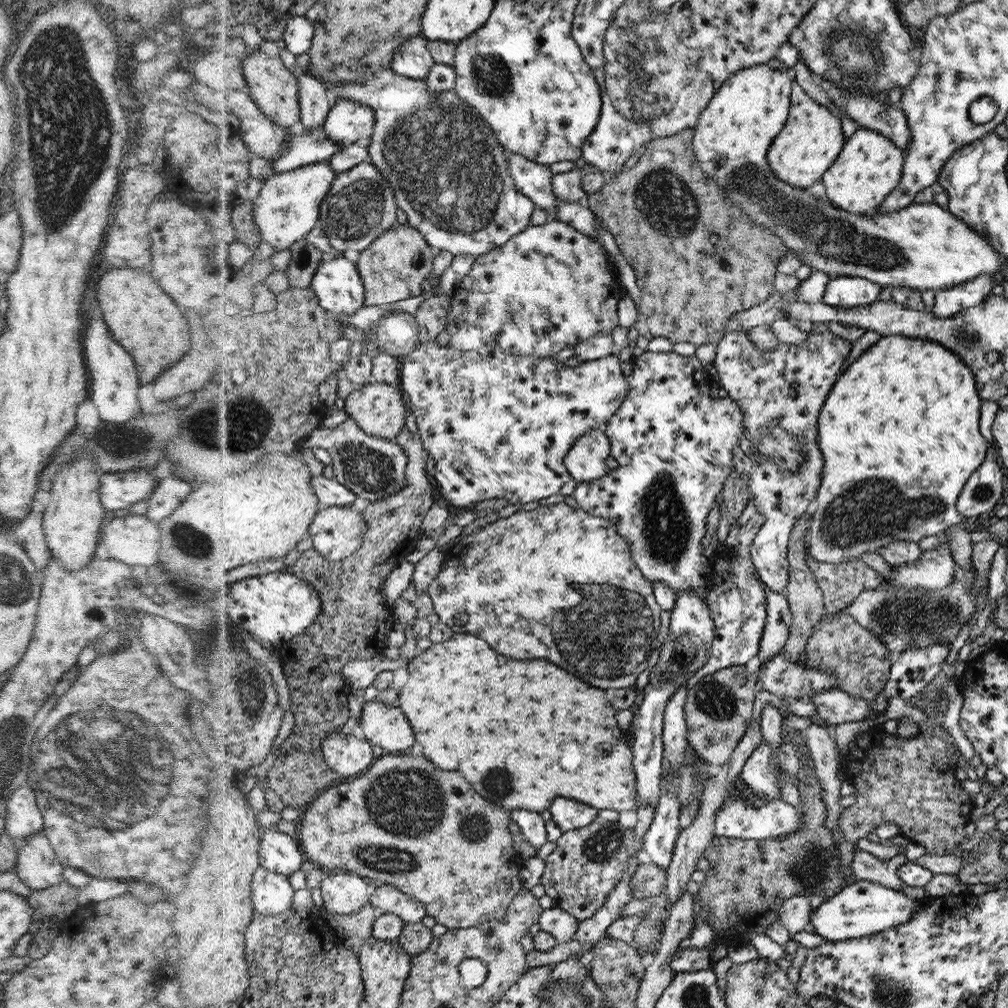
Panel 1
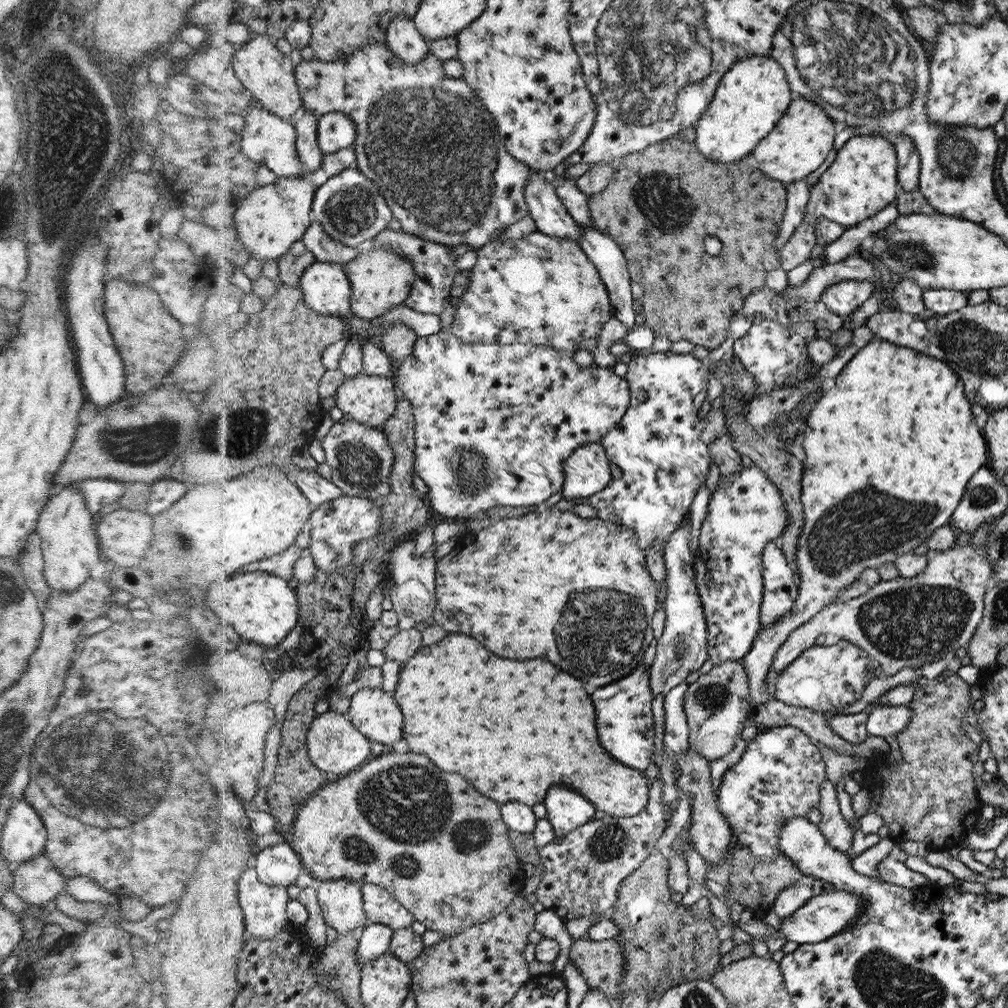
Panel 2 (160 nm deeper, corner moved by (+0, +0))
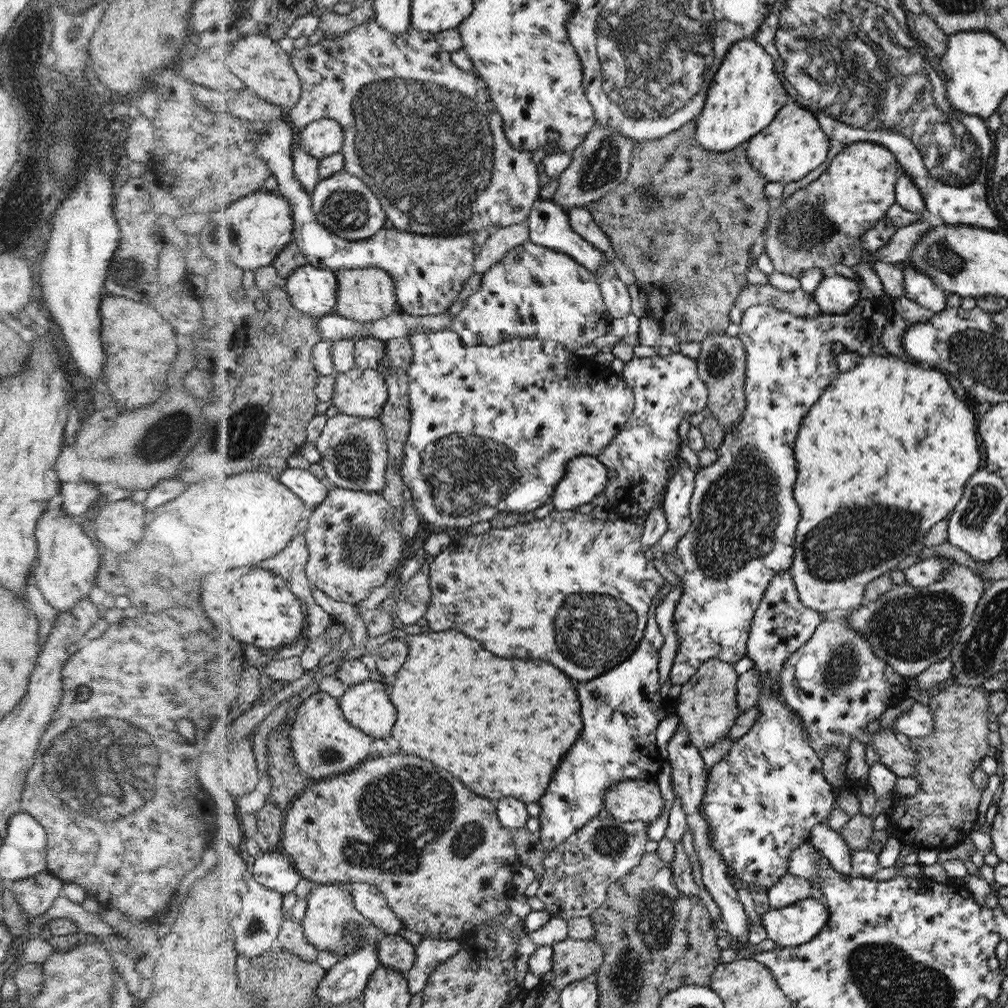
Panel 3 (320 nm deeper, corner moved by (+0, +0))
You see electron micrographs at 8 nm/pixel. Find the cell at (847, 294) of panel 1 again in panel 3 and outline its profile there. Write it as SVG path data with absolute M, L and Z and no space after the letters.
M830 272L813 292L814 304L827 315L848 313L861 300L861 287L854 279Z

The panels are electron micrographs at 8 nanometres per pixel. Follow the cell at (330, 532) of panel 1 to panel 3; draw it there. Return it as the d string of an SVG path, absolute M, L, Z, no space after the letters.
M333 486L328 498L309 515L306 535L311 557L307 564L307 575L313 586L338 602L349 602L355 606L368 600L390 577L399 575L405 559L411 554L414 538L404 540L404 526L397 521L395 511L396 506L383 493Z

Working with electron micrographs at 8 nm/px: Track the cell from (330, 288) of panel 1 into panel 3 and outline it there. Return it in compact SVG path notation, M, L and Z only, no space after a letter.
M302 266L286 280L286 287L293 305L306 314L321 318L336 311L339 280L334 270Z

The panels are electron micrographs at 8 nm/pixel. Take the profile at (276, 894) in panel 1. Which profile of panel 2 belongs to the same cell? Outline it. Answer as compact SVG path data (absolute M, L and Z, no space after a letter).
M256 866L248 867L239 878L239 898L242 910L245 910L246 926L249 937L270 940L276 938L285 928L290 926L288 906L290 894L286 886L272 886L261 881Z

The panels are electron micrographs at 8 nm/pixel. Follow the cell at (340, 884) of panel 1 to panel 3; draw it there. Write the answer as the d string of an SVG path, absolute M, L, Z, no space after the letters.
M349 883L315 885L308 897L308 912L303 925L309 941L316 944L319 950L330 950L347 957L368 944L380 942L388 934L383 928L376 926L371 918L360 912Z

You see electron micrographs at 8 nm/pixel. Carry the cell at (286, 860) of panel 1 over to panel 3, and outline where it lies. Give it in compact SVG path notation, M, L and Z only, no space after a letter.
M271 850L253 861L252 867L258 882L284 895L294 892L304 877L290 856Z

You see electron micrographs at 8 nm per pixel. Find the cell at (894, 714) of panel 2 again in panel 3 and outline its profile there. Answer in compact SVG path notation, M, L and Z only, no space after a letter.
M916 701L908 712L897 718L893 730L895 735L911 738L912 741L921 741L932 735L935 724L930 708Z

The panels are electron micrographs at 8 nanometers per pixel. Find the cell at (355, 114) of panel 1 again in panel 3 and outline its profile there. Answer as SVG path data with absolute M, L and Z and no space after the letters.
M333 118L314 121L306 128L299 129L298 144L312 156L326 158L343 152L346 133L341 122Z

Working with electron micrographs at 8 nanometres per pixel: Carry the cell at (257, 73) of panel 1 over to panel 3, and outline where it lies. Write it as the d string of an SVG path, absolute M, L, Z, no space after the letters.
M261 34L247 35L246 38L240 39L236 46L231 46L222 54L223 58L228 58L229 66L236 74L241 88L251 89L289 112L302 100L303 82L293 65L291 53L286 52L274 38Z

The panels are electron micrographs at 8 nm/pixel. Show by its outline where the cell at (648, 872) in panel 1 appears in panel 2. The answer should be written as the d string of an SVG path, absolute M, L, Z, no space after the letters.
M659 852L653 854L641 864L640 868L634 870L626 880L621 882L618 889L617 902L612 908L610 919L619 928L615 939L620 943L622 953L628 962L619 986L619 988L623 988L624 996L633 990L651 988L649 993L652 1002L655 1003L663 993L674 986L697 978L709 980L718 968L720 938L716 934L719 930L712 926L712 918L698 918L694 912L694 905L687 907L683 902L672 902L671 886L668 886L668 883L668 860L666 860L666 854Z

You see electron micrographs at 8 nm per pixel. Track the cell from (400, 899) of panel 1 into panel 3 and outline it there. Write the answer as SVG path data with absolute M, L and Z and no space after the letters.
M367 882L350 883L350 886L360 912L371 918L376 926L392 935L399 934L406 927L378 886Z

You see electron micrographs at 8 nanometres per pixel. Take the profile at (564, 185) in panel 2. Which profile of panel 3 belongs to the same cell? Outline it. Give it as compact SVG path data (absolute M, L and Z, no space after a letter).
M574 207L567 214L572 231L582 236L586 242L590 242L608 257L613 257L613 246L610 244L608 236L598 227L595 218L586 207Z

